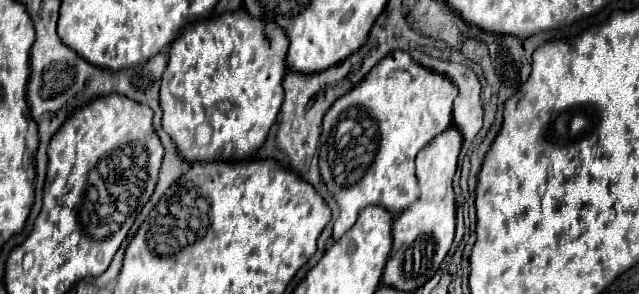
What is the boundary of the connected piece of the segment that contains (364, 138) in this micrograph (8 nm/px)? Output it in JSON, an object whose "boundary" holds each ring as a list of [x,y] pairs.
{"boundary":[[[409,52],[387,54],[359,86],[329,108],[323,118],[319,170],[339,204],[333,240],[347,234],[363,208],[377,204],[389,212],[409,208],[417,198],[413,160],[417,152],[453,122],[451,106],[457,86],[445,74],[415,64]]]}

